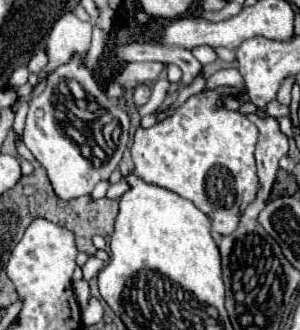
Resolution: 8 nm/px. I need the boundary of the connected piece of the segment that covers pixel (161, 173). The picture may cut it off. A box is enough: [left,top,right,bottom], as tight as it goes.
[131,88,259,236]

